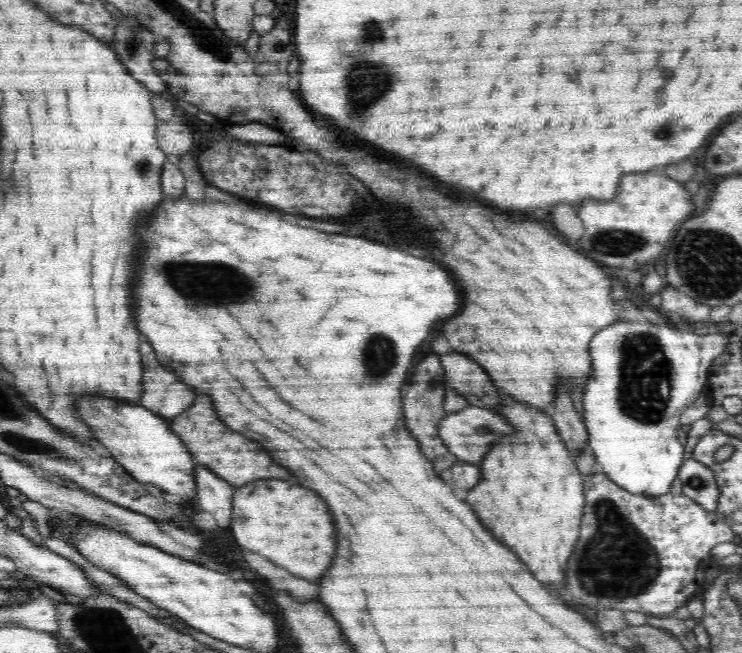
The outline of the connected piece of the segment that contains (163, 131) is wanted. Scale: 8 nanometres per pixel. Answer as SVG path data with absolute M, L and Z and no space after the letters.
M160 120L157 122L156 134L159 138L159 149L163 150L164 154L180 157L192 147L192 133L184 124Z

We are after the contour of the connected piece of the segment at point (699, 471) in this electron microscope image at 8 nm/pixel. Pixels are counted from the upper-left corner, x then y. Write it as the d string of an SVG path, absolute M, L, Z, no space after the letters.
M693 458L684 460L680 466L677 478L682 482L683 494L692 498L706 510L715 512L718 508L718 486L712 470Z

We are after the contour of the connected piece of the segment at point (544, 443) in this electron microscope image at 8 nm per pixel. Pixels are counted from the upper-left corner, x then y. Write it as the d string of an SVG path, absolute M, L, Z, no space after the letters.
M508 402L500 410L504 418L516 426L516 434L512 438L500 440L486 460L482 462L482 472L480 482L474 490L468 492L468 502L474 506L474 512L510 550L530 566L530 572L538 582L544 586L562 586L562 574L566 574L566 562L570 560L570 554L574 552L574 546L578 542L580 522L582 520L584 497L583 494L583 474L576 467L574 457L569 454L562 442L561 435L558 436L557 427L550 422L550 416L544 412L532 410L528 406Z

